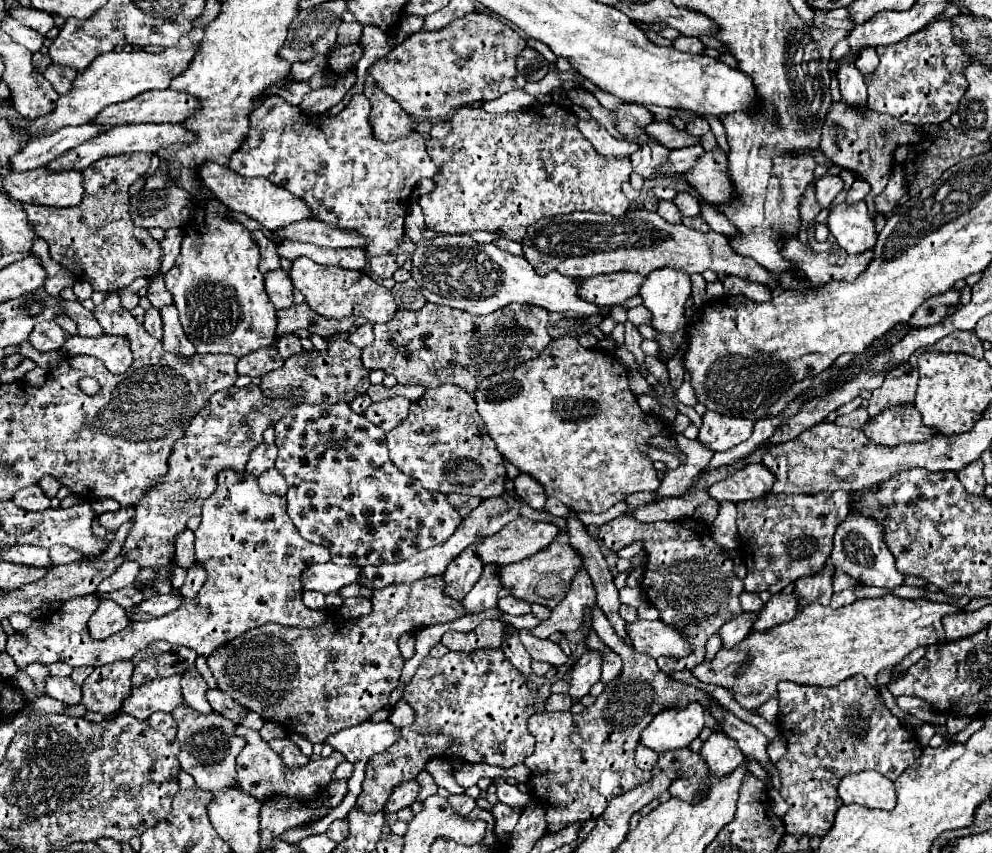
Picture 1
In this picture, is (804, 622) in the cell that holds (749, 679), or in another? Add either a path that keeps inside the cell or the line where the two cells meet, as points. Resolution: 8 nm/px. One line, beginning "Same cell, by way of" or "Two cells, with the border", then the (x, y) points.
Same cell, by way of (771, 665), (783, 634)

